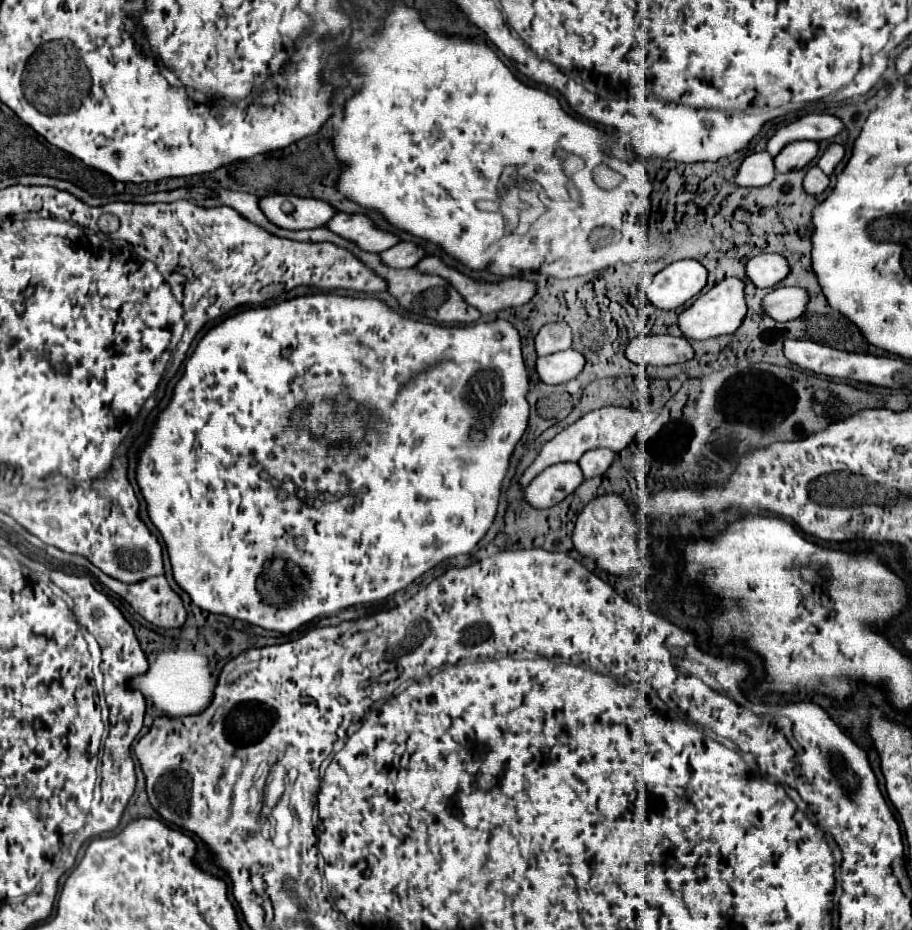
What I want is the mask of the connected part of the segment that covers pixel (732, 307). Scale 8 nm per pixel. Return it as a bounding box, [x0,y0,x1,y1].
[678,277,746,339]

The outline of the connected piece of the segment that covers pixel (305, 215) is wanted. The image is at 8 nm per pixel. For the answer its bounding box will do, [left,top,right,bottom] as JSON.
[260,195,336,231]

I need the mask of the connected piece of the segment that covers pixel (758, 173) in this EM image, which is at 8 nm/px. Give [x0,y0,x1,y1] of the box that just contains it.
[736,151,776,187]

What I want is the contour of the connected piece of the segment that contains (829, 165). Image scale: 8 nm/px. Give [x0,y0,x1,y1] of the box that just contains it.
[818,143,844,175]

